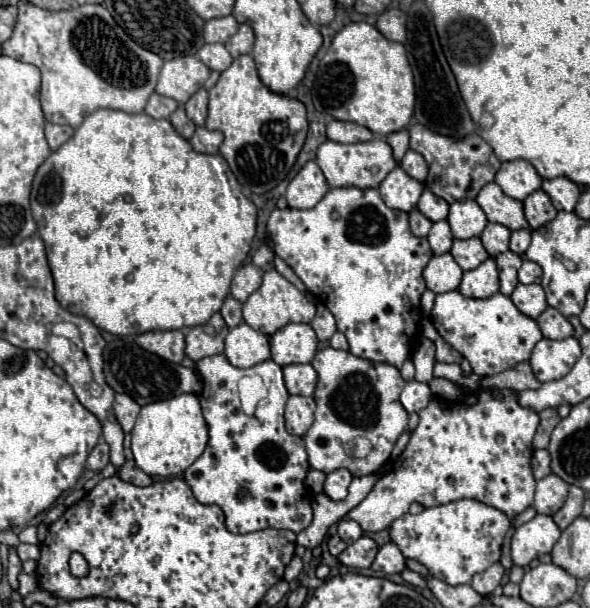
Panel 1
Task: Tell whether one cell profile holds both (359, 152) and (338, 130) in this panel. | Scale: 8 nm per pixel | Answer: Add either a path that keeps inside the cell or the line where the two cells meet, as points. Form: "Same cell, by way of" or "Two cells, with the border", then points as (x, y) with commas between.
Two cells, with the border (327, 140), (337, 141), (338, 143), (352, 144), (359, 143), (362, 141), (371, 141), (373, 138), (376, 137)

